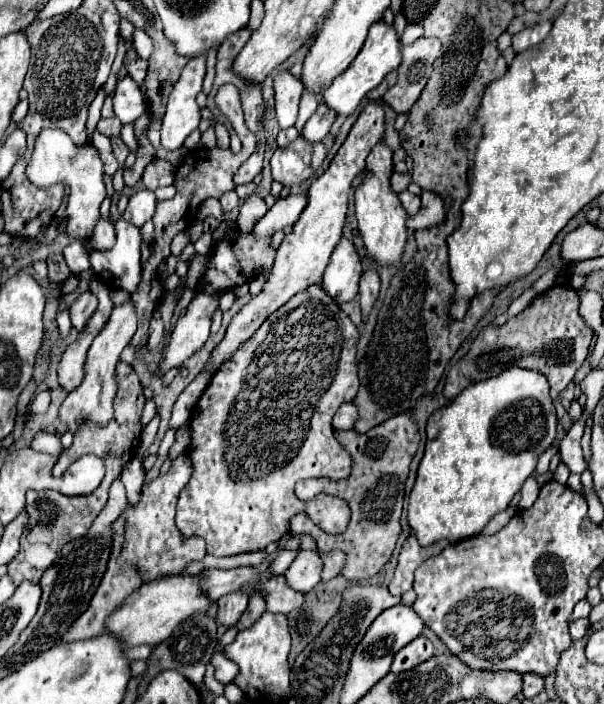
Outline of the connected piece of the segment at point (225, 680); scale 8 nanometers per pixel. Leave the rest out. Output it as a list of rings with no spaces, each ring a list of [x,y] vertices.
[[[215,654],[211,658],[213,666],[215,666],[215,678],[221,682],[221,684],[231,684],[237,676],[237,664],[229,658],[225,658],[225,654]]]

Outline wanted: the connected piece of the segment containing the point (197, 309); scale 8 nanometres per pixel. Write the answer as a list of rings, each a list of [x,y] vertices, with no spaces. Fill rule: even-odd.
[[[221,294],[193,296],[187,314],[179,318],[179,322],[173,328],[171,340],[165,346],[159,374],[165,374],[173,366],[181,366],[193,352],[197,352],[205,344],[205,340],[209,338],[213,314],[219,308],[219,298]]]

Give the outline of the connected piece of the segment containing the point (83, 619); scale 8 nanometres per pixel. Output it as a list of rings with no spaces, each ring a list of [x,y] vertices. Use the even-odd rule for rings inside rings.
[[[183,452],[171,462],[167,474],[159,474],[155,480],[143,484],[137,504],[127,502],[125,510],[111,526],[111,556],[101,586],[97,588],[89,608],[77,618],[77,622],[63,636],[65,642],[87,640],[103,634],[107,618],[113,614],[113,610],[117,610],[123,604],[123,600],[129,594],[139,590],[139,586],[167,574],[183,572],[187,564],[201,560],[205,556],[205,540],[185,538],[183,534],[179,534],[175,526],[175,504],[179,492],[187,486],[191,476],[193,476],[193,462]]]

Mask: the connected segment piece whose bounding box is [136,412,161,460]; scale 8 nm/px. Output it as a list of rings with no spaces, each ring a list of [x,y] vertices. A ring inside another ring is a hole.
[[[157,412],[155,418],[143,428],[140,436],[140,445],[137,448],[136,457],[140,460],[143,459],[145,452],[149,448],[149,446],[153,443],[154,438],[157,434],[159,424],[161,421],[161,416],[159,412]]]

